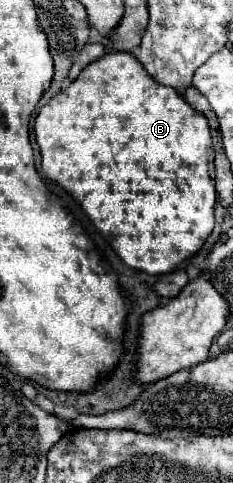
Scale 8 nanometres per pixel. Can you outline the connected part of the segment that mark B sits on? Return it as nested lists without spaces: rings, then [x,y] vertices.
[[[108,52],[100,60],[90,62],[64,92],[56,94],[46,106],[40,108],[34,122],[34,134],[42,152],[42,174],[48,180],[52,180],[56,186],[66,190],[78,202],[80,210],[88,216],[88,220],[102,234],[102,238],[110,242],[110,246],[126,266],[142,270],[146,274],[172,272],[180,262],[196,254],[206,242],[206,238],[210,236],[214,228],[216,188],[214,188],[214,146],[212,146],[208,120],[202,112],[196,112],[174,88],[158,84],[154,78],[150,78],[150,74],[142,68],[142,64],[138,64],[138,60],[132,54]]]

